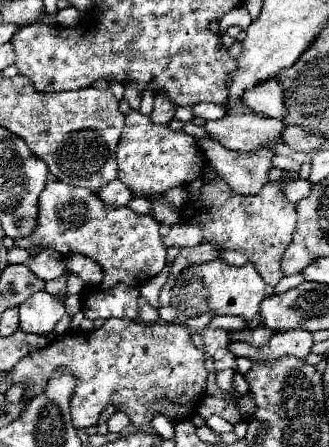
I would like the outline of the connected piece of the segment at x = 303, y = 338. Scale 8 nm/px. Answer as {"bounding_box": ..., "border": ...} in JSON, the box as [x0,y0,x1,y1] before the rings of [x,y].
{"bounding_box":[227,331,313,359],"border":[[[279,331],[271,337],[271,341],[265,347],[251,347],[249,343],[229,343],[227,349],[235,357],[247,357],[247,359],[277,359],[281,355],[295,355],[299,359],[305,359],[311,353],[313,347],[313,335],[307,331]]]}

